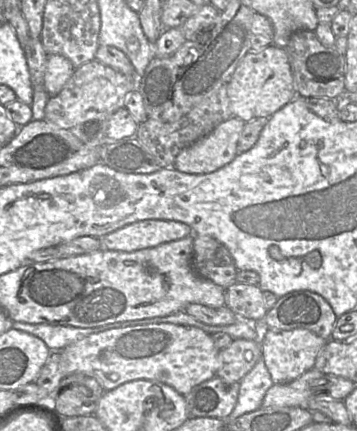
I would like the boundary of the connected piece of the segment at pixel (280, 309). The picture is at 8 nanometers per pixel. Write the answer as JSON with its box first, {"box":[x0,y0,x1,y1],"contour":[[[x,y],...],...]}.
{"box":[261,291,337,341],"contour":[[[294,291],[280,297],[261,323],[263,329],[278,331],[307,329],[328,341],[337,319],[330,304],[319,294]]]}

